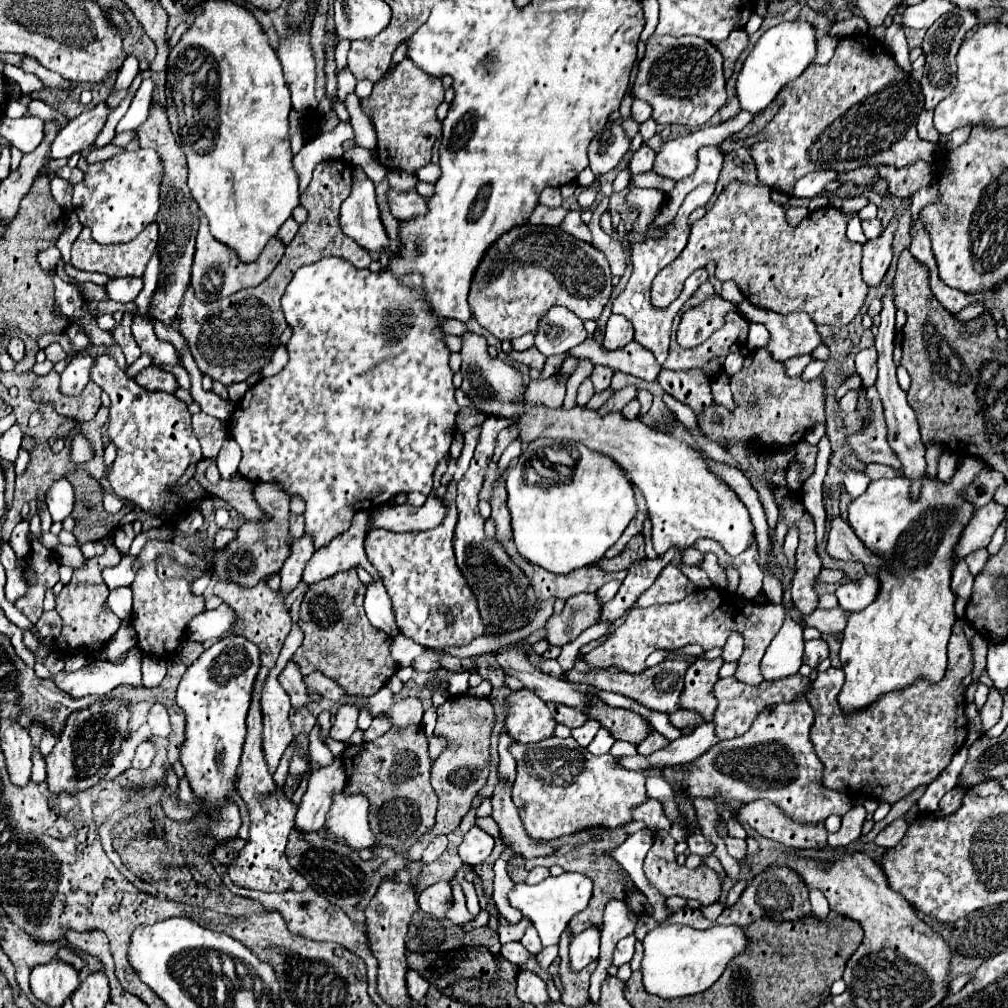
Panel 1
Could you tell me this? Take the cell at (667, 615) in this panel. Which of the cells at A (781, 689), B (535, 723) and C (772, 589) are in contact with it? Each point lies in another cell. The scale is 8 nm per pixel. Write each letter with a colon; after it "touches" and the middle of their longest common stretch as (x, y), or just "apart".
A: touches (747, 683)
B: apart
C: touches (774, 603)

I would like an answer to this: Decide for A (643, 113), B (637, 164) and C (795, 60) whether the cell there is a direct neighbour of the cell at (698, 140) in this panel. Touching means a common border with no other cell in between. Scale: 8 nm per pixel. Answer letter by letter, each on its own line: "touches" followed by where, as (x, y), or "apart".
A: apart
B: touches (653, 161)
C: touches (747, 111)

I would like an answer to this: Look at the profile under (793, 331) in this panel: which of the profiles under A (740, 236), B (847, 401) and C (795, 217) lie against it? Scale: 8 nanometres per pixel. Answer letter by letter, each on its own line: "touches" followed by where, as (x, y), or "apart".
A: touches (781, 313)
B: apart
C: apart

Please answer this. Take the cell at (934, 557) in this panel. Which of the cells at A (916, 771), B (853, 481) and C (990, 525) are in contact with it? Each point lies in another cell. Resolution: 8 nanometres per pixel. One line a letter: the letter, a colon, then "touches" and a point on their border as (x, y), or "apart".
A: touches (896, 690)
B: touches (863, 491)
C: touches (960, 534)

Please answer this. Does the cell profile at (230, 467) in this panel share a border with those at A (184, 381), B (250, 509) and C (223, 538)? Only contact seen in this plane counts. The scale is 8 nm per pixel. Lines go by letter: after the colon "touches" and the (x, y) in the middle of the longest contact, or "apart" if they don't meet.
A: apart
B: touches (229, 479)
C: apart

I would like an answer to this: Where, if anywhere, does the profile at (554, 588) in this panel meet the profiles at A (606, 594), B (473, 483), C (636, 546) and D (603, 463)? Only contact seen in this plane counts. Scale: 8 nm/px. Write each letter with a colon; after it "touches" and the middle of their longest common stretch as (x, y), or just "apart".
A: touches (606, 582)
B: touches (534, 591)
C: touches (610, 572)
D: touches (565, 573)

